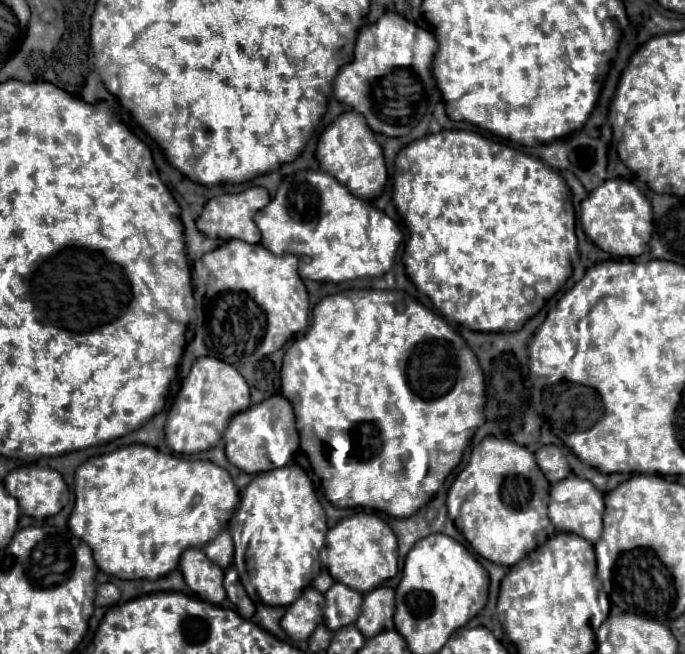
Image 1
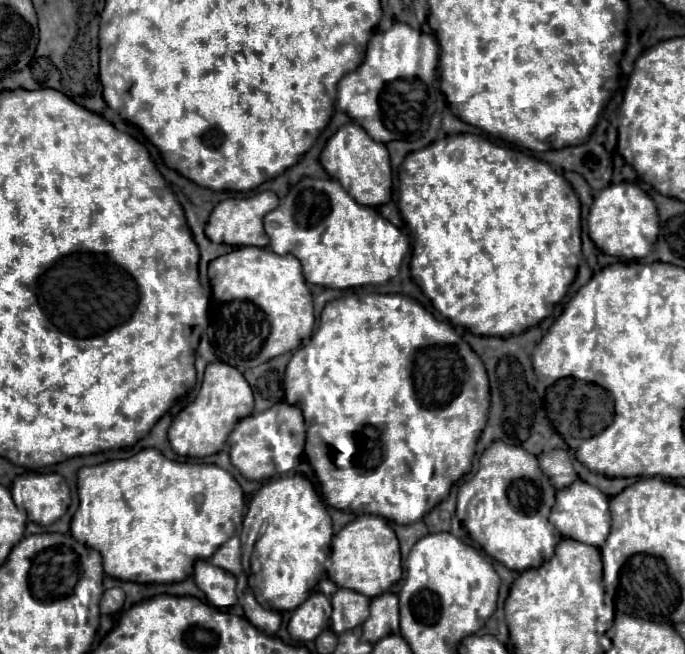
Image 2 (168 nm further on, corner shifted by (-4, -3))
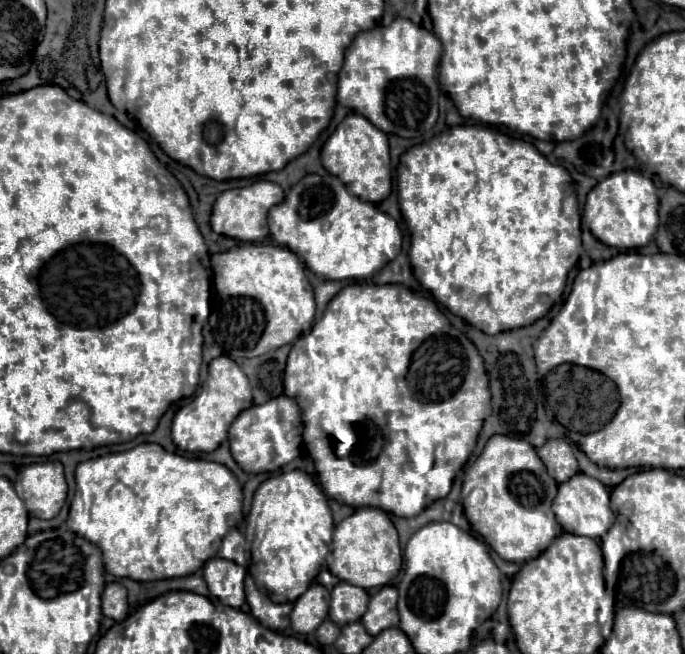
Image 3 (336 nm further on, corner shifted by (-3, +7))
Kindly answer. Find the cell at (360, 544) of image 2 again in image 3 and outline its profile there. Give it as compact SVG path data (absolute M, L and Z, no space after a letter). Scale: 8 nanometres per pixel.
M372 507L358 508L352 516L344 518L332 536L332 544L326 559L327 568L336 578L362 588L376 588L388 584L402 566L402 552L398 544L398 532L388 514Z

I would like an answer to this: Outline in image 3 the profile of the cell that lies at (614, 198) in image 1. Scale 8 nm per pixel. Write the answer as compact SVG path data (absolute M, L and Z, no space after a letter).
M622 170L598 182L584 206L584 224L606 246L640 248L646 246L658 228L658 194L650 178L636 170Z

